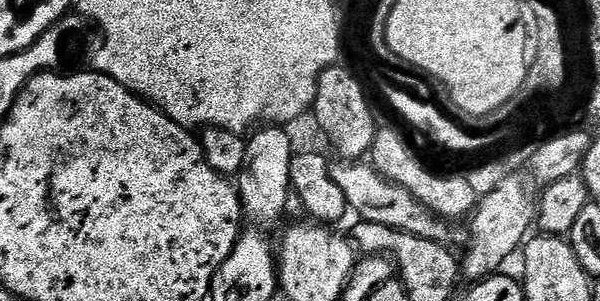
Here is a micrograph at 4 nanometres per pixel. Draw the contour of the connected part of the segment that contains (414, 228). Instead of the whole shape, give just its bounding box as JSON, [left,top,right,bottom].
[333,161,468,245]

